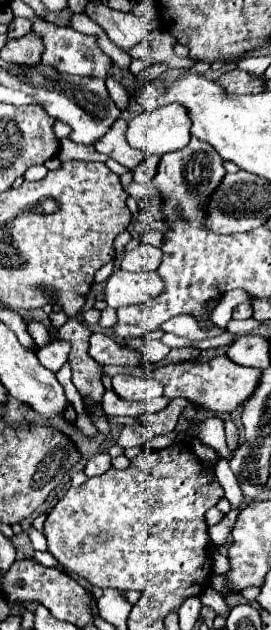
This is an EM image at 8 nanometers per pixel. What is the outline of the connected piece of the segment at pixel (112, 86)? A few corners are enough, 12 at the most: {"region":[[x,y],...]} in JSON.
{"region":[[109,77],[107,89],[111,99],[119,109],[127,107],[129,99],[125,91],[115,79]]}

